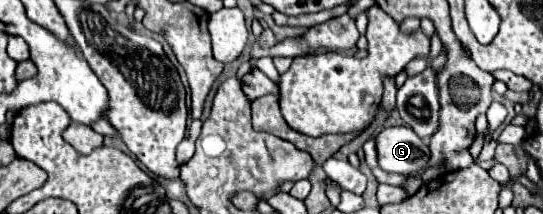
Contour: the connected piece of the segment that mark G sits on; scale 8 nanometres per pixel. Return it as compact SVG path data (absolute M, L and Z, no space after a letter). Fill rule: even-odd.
M409 126L383 128L375 136L375 146L379 166L385 172L413 174L429 162L429 146Z

